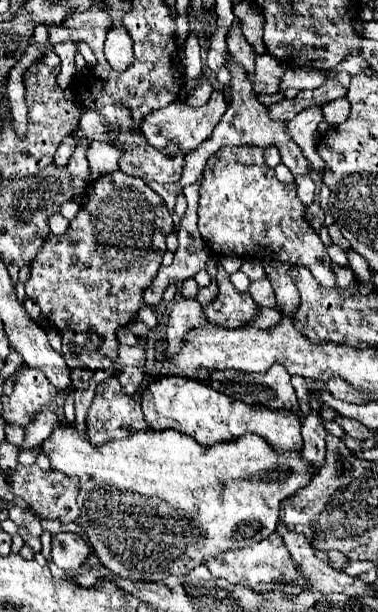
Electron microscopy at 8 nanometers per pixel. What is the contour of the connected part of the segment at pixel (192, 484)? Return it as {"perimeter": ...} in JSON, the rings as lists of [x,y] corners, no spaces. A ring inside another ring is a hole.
{"perimeter":[[[60,420],[58,428],[54,428],[54,432],[50,434],[50,438],[46,438],[40,446],[40,450],[50,458],[50,464],[54,470],[64,472],[66,476],[78,476],[80,478],[80,516],[78,516],[78,524],[82,526],[84,534],[88,536],[98,560],[110,568],[116,574],[122,576],[138,576],[140,580],[162,580],[166,576],[184,576],[188,574],[194,566],[200,564],[200,560],[204,556],[210,554],[222,554],[226,550],[232,548],[244,548],[250,544],[256,544],[258,540],[268,538],[278,524],[278,510],[280,510],[280,500],[286,500],[290,496],[294,496],[300,488],[308,486],[308,482],[312,480],[312,476],[316,474],[316,468],[310,466],[300,452],[276,452],[262,436],[258,434],[242,434],[238,440],[228,440],[228,442],[220,442],[214,446],[200,446],[198,442],[194,442],[190,436],[180,434],[176,430],[140,430],[134,432],[128,438],[120,438],[120,440],[110,440],[104,442],[102,446],[92,446],[88,436],[82,436],[76,432],[76,428],[64,424],[64,420]]]}

